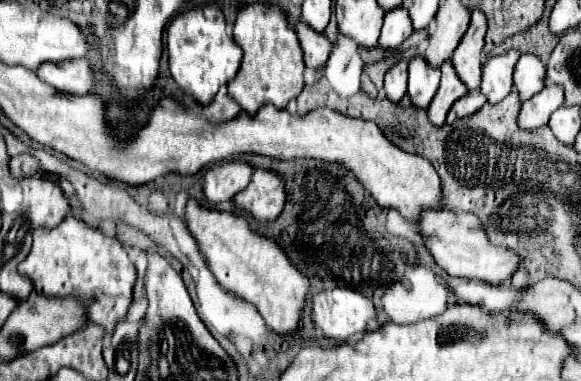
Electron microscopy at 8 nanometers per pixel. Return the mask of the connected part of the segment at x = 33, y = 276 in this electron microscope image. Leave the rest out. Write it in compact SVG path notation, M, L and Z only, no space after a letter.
M67 214L55 228L37 228L33 232L33 246L29 256L17 266L17 272L33 282L33 290L53 298L77 298L85 302L87 324L101 326L107 336L113 334L115 324L127 316L133 284L137 272L129 260L123 244L109 238L99 228L89 226Z

